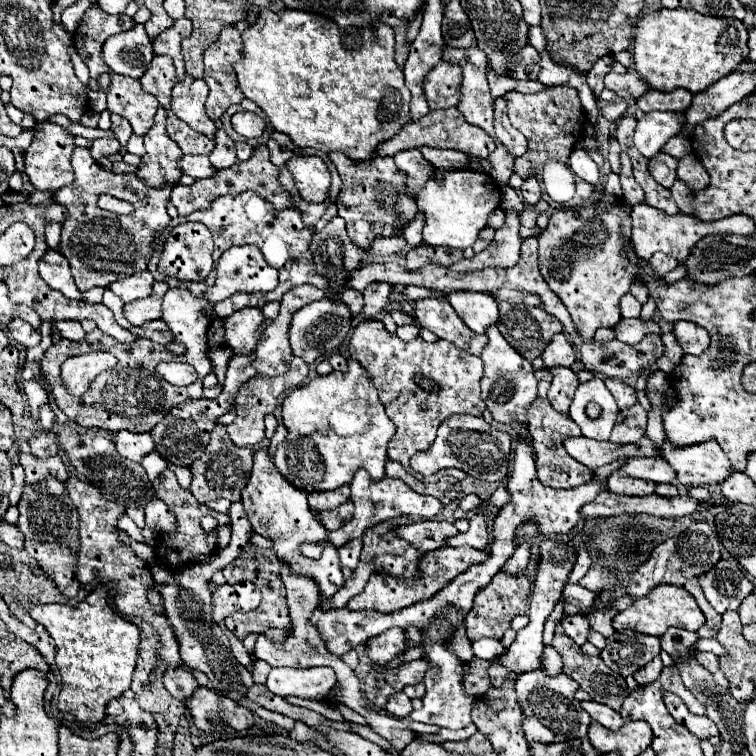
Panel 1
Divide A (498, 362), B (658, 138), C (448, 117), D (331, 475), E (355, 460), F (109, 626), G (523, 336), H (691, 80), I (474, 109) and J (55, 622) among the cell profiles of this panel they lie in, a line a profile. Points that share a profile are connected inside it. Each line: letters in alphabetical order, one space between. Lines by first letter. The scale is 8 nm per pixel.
A
B
C
D E
F J
G
H
I

